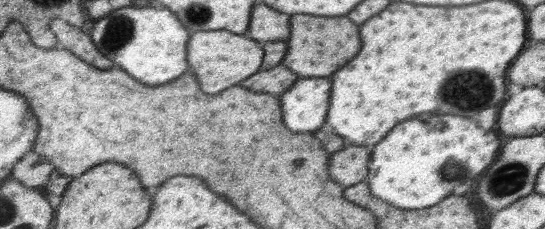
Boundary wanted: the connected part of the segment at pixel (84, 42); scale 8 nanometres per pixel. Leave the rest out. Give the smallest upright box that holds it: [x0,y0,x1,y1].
[50,19,115,69]

